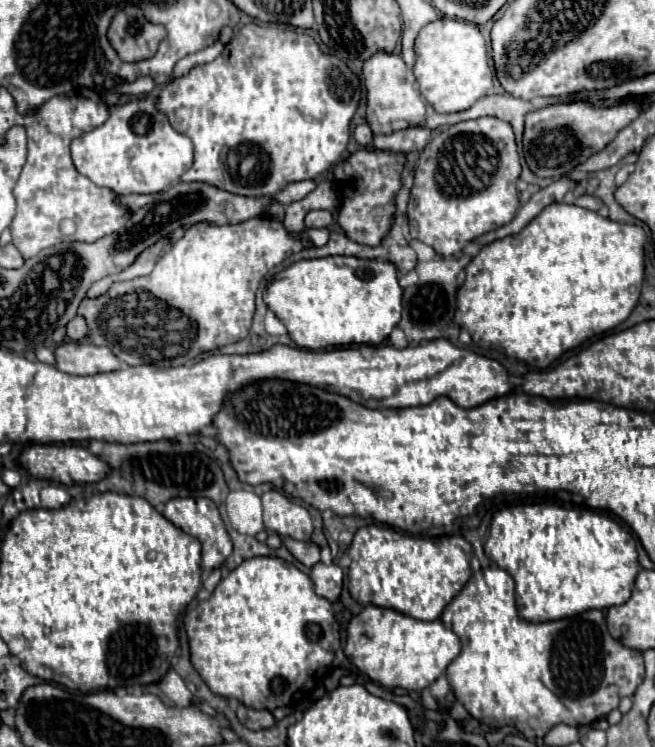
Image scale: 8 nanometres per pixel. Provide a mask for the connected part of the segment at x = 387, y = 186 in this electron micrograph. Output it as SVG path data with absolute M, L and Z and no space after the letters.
M360 150L334 168L336 190L342 198L338 210L338 224L342 226L348 238L360 244L376 246L386 236L396 212L394 198L402 184L400 174L404 162L406 162L404 154L384 152L384 150Z

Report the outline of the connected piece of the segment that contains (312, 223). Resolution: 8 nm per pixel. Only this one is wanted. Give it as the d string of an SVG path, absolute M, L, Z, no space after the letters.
M312 210L306 216L306 224L308 228L326 228L332 224L332 214L328 210Z

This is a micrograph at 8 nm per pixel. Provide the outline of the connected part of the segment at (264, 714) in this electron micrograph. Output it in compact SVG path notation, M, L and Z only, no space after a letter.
M242 704L238 706L236 716L238 716L240 724L246 726L248 730L264 730L276 722L270 710L254 710L254 708L246 708Z

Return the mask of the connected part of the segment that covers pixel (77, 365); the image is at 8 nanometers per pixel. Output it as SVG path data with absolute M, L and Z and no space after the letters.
M64 342L56 350L56 368L66 374L88 376L100 372L114 372L124 364L108 346L94 346L90 342Z

